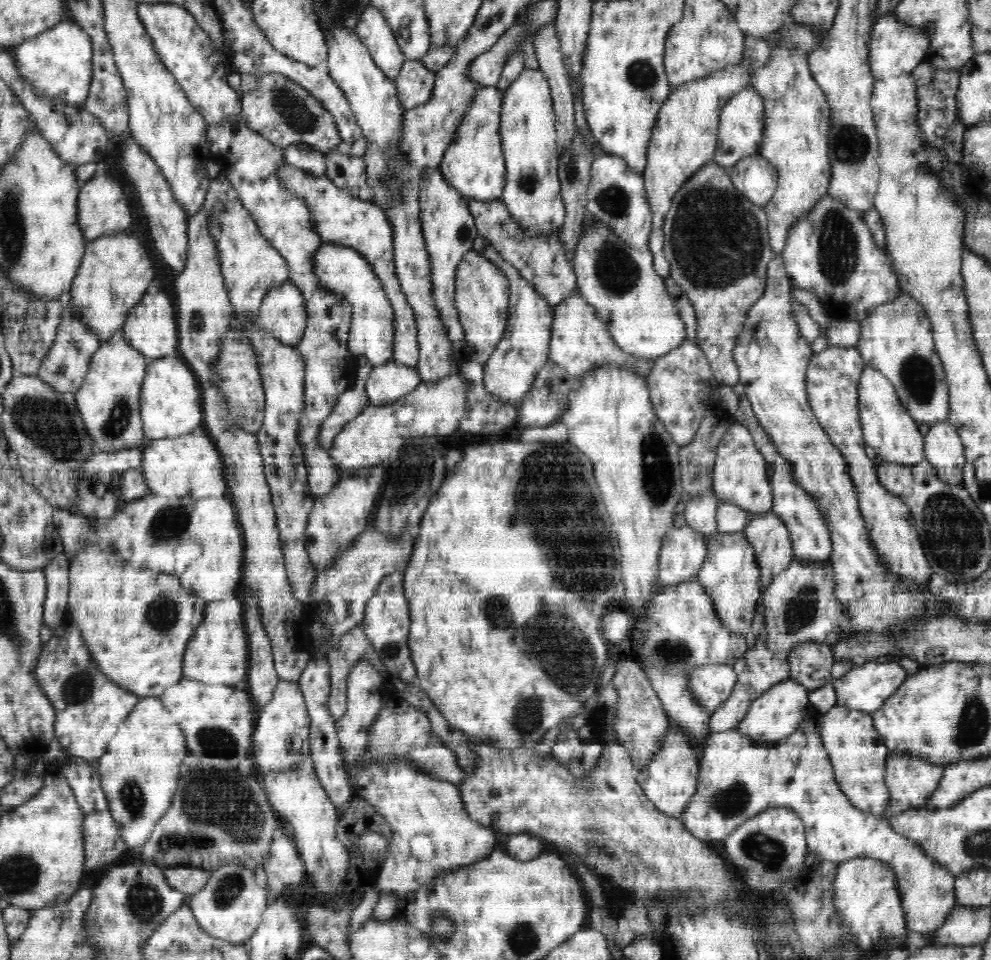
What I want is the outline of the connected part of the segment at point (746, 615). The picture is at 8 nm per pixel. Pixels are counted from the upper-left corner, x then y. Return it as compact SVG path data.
M744 531L720 533L716 532L708 540L706 560L697 574L698 580L712 597L718 618L728 631L738 635L746 635L755 616L755 605L760 596L760 567L756 553L746 539Z

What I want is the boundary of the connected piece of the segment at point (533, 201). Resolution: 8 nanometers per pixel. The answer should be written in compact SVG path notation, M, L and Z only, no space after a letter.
M524 68L520 76L504 89L502 98L499 129L506 184L499 199L529 236L550 236L561 229L565 221L566 207L558 179L560 157L555 124L555 110L546 77L539 68Z

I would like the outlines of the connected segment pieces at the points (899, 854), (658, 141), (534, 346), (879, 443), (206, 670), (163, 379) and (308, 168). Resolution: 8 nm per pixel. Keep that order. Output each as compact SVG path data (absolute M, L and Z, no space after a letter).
M816 718L804 719L791 735L774 743L758 743L736 729L711 733L698 757L698 786L680 816L682 824L696 838L724 840L759 812L786 807L803 820L810 855L837 864L865 857L892 868L900 885L900 900L909 930L935 931L958 906L956 876L927 856L916 841L896 832L888 819L854 807L842 792Z
M741 60L738 64L712 71L702 79L676 87L659 110L648 145L647 166L641 175L644 177L646 199L652 211L652 232L648 248L653 254L654 270L660 276L668 277L671 268L663 253L663 224L671 209L673 196L696 171L713 162L719 135L720 111L732 96L748 86L750 69Z
M478 235L474 240L473 249L492 261L492 264L495 264L509 280L507 327L502 340L496 344L496 350L484 364L483 384L486 391L496 396L497 400L518 407L530 392L530 387L534 384L540 369L544 368L544 364L548 361L553 307L528 280L520 275L516 267L500 256L497 249L489 244L488 239Z
M866 367L858 388L859 415L866 446L881 452L883 460L901 465L915 465L924 461L925 437L906 408L900 403L898 394L888 378L876 368Z
M236 595L207 603L204 618L184 650L182 677L206 684L240 686L248 674L248 640L243 619L244 602Z
M179 354L149 361L140 398L140 418L146 443L200 430L203 415L199 381L187 361Z
M298 142L292 146L282 147L286 164L304 170L314 176L326 174L326 157L309 143Z

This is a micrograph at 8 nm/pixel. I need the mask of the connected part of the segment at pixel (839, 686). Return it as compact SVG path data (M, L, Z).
M868 661L859 667L850 669L844 676L830 682L836 695L836 704L852 710L873 713L876 712L885 700L892 696L900 685L907 679L906 670L900 661Z

